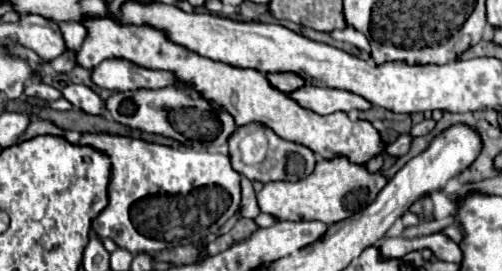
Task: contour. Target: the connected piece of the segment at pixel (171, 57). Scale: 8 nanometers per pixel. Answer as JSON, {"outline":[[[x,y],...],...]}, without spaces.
{"outline":[[[99,16],[99,20],[83,20],[87,28],[87,36],[77,54],[77,64],[93,70],[101,60],[123,58],[141,68],[151,70],[167,70],[175,72],[175,80],[181,86],[187,86],[199,92],[205,100],[215,102],[225,108],[237,126],[245,124],[263,124],[271,128],[283,140],[291,140],[311,148],[321,158],[347,156],[351,162],[365,164],[371,156],[383,152],[383,142],[379,132],[365,120],[349,120],[345,112],[333,112],[327,116],[315,114],[291,100],[289,94],[279,92],[267,84],[267,78],[261,72],[251,68],[231,68],[229,64],[215,64],[213,60],[203,60],[203,56],[195,56],[195,52],[187,52],[187,48],[179,48],[179,44],[171,44],[163,32],[155,32],[155,28],[135,28],[135,24],[115,24],[111,16]]]}

